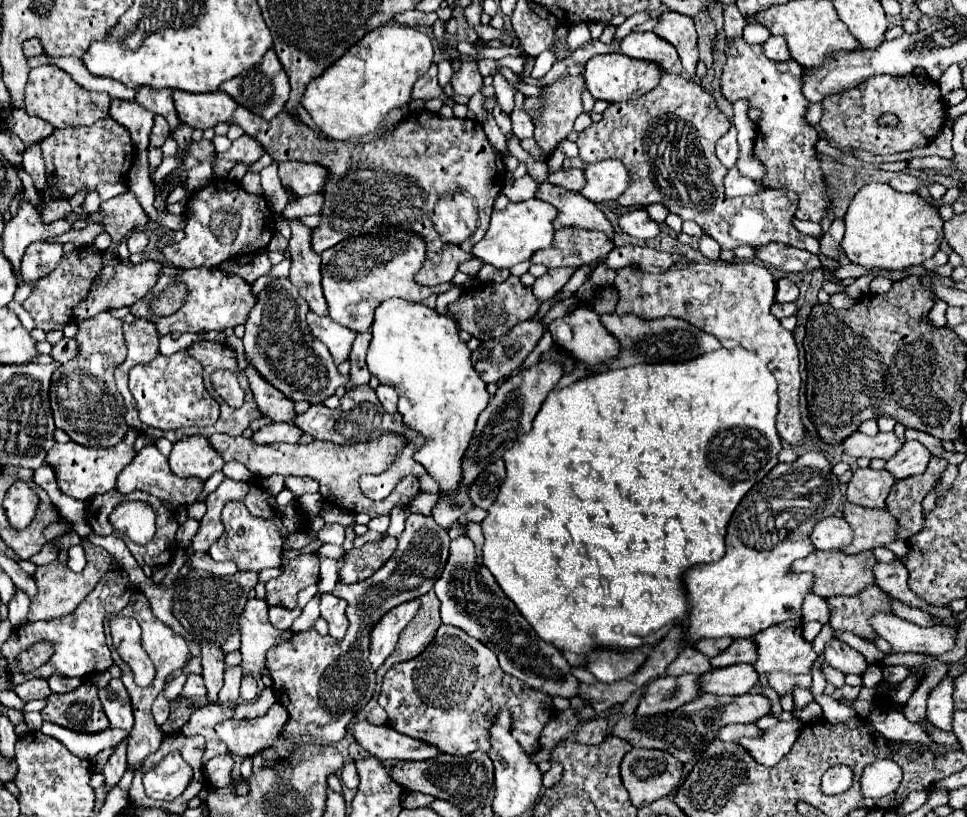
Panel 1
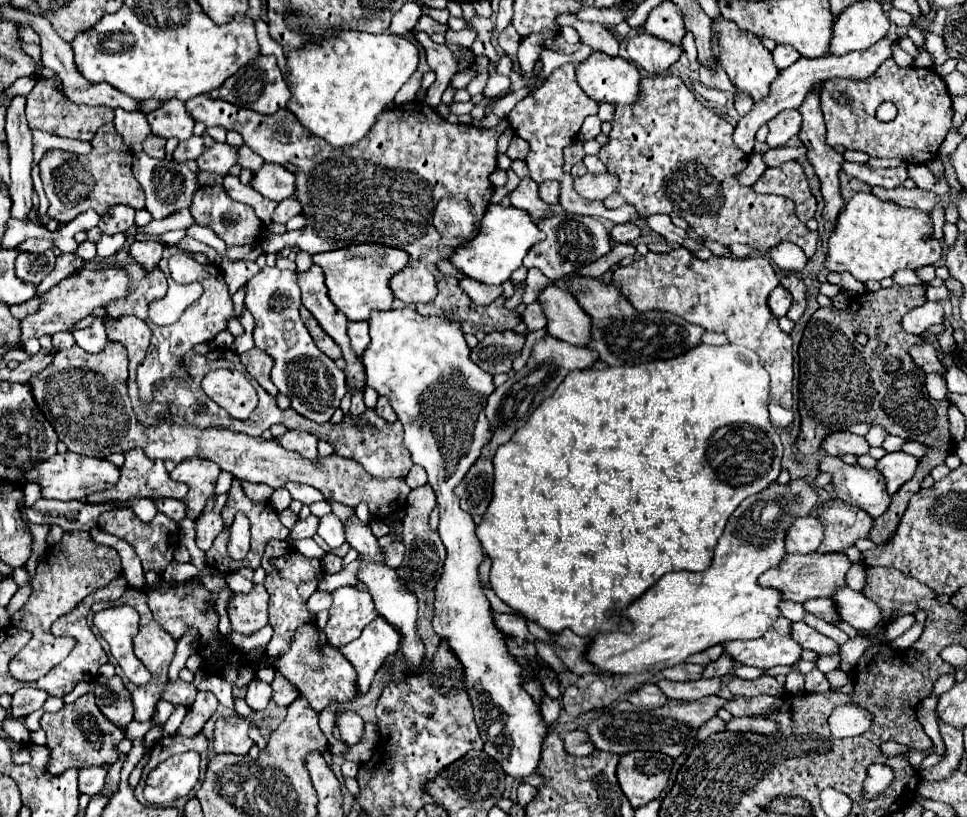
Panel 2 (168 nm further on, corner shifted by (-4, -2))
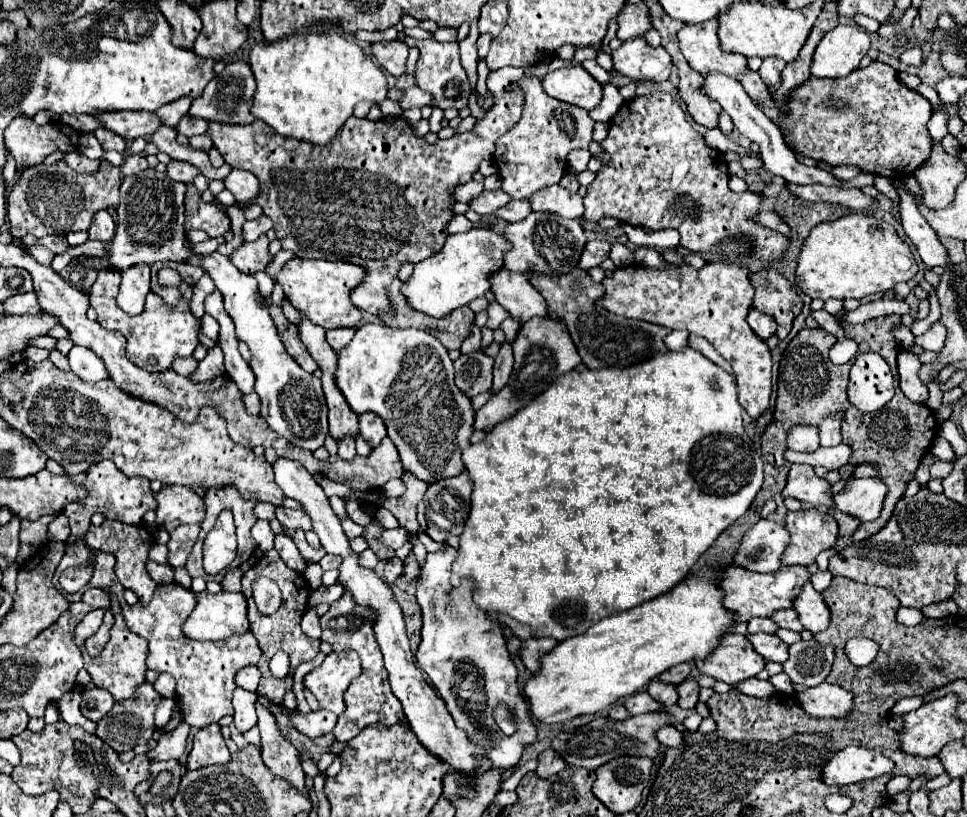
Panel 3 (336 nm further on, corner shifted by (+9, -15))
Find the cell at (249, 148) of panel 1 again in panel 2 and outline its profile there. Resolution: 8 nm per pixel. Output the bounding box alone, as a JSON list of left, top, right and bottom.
[196,144,238,176]

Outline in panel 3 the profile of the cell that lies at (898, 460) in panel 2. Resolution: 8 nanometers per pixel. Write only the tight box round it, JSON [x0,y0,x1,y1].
[835,477,887,521]

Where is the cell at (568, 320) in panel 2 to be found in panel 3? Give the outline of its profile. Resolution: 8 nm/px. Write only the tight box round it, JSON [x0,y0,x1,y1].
[491,269,549,325]

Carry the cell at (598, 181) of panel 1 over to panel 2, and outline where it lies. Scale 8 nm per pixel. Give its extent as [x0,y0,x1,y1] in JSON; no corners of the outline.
[574,172,616,200]

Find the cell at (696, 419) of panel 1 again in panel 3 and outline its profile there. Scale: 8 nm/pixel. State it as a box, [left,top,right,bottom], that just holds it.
[453,349,763,641]

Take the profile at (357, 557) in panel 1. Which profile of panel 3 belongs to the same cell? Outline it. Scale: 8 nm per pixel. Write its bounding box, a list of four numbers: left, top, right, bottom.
[383,557,403,583]

